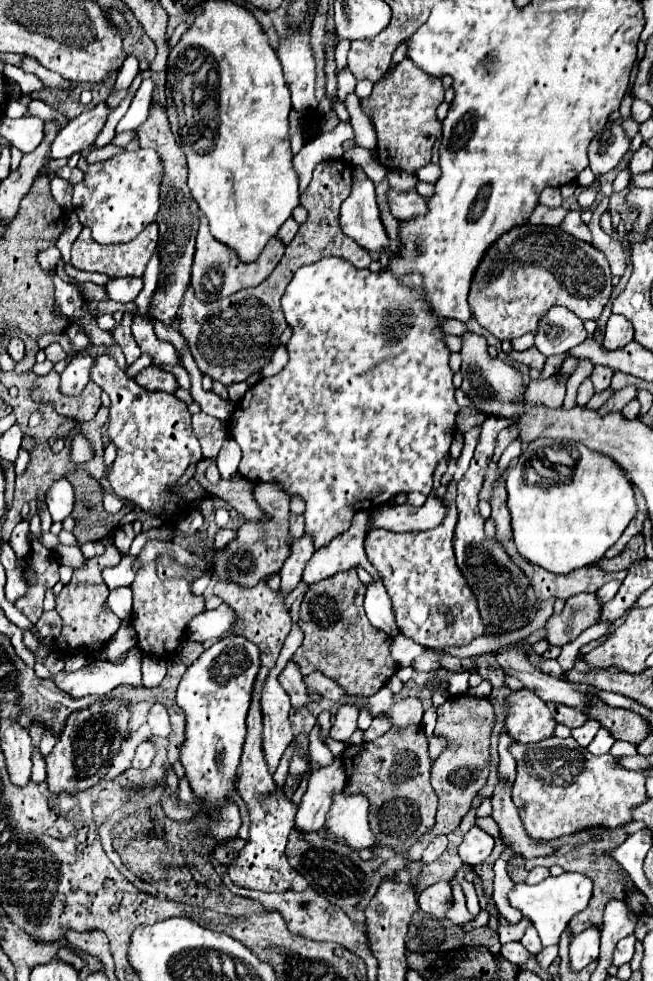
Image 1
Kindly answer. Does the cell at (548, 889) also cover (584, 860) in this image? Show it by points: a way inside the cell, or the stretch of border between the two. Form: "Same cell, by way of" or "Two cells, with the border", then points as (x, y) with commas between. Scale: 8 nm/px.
Two cells, with the border (565, 872), (584, 874), (593, 883), (589, 905), (585, 910), (571, 918), (569, 925), (566, 925), (567, 932)

